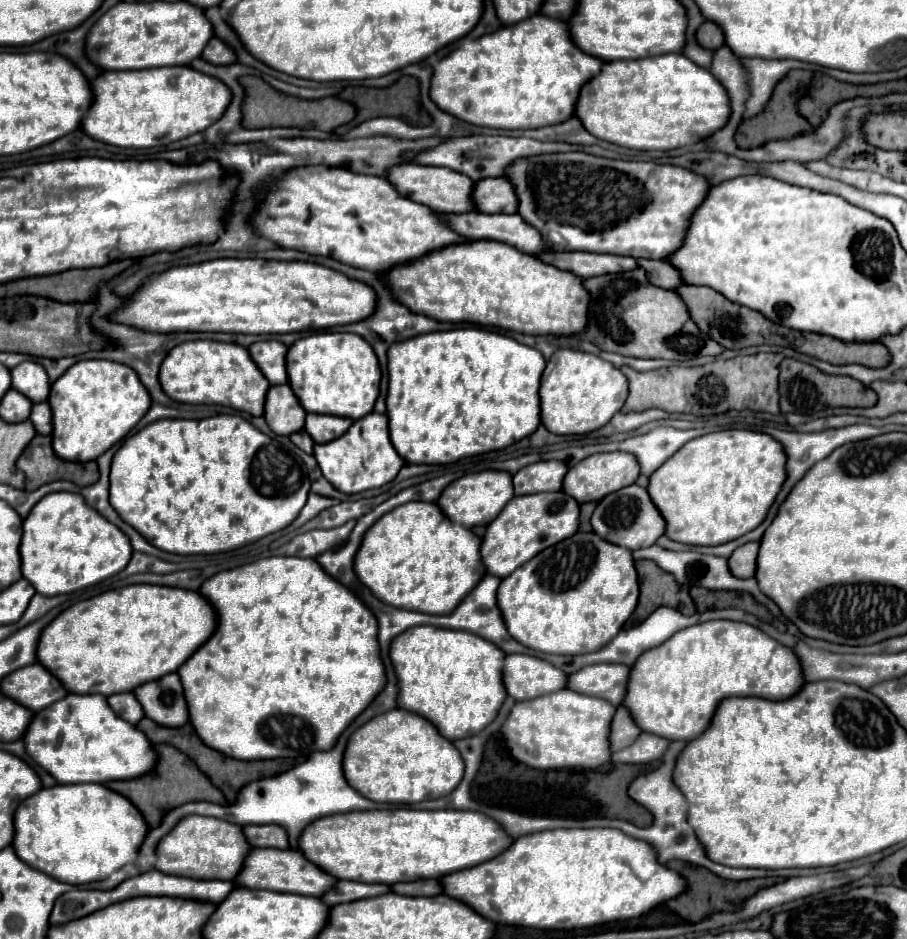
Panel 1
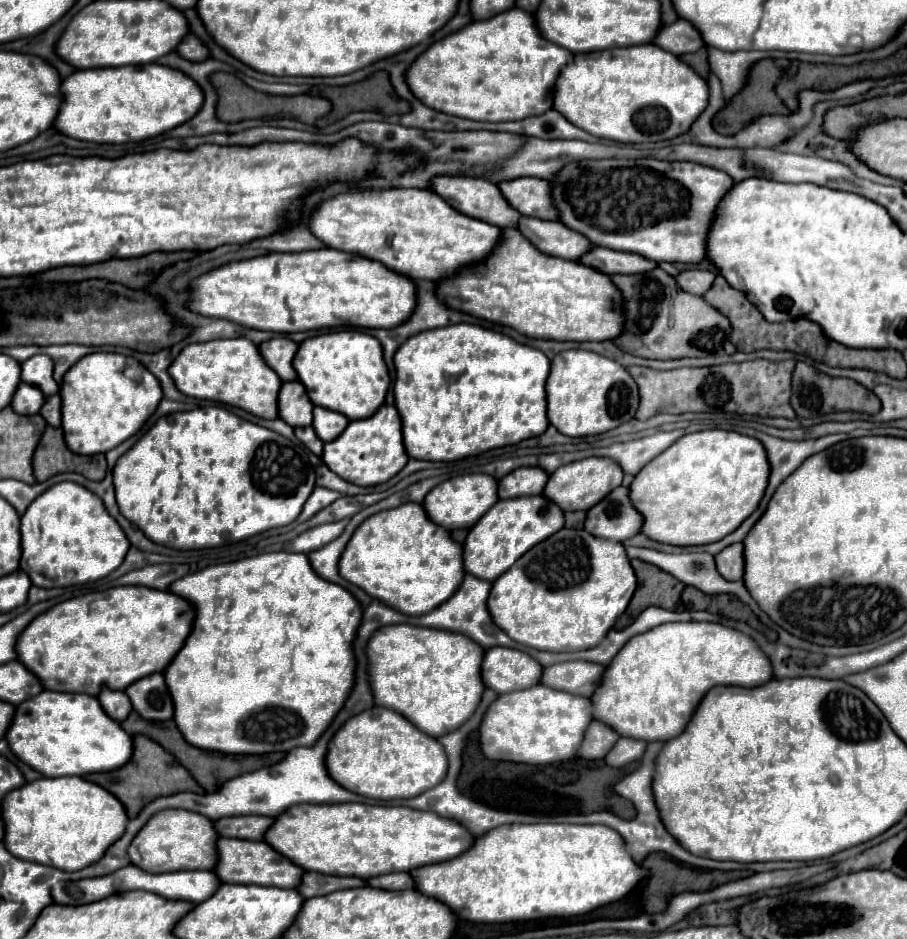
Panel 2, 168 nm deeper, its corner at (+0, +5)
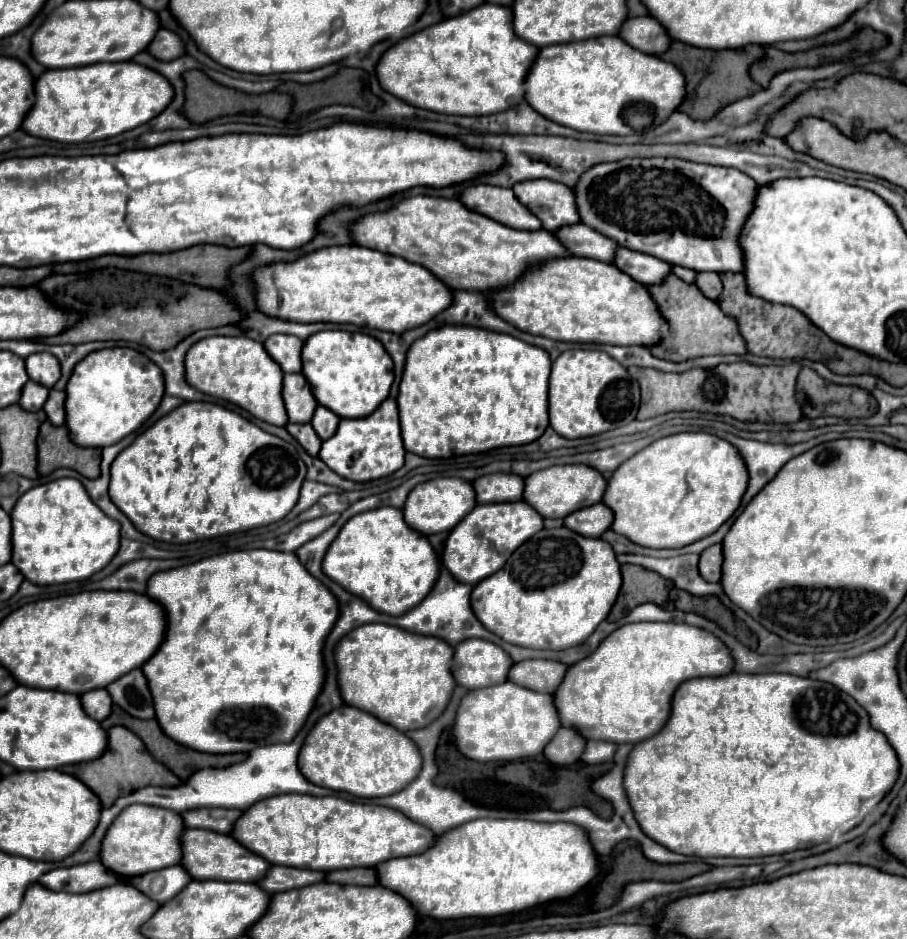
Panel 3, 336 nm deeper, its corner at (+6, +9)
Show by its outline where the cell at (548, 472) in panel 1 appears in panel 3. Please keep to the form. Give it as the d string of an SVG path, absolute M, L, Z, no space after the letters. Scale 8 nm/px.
M494 473L494 475L478 477L472 483L472 487L478 505L522 499L522 477L512 473Z

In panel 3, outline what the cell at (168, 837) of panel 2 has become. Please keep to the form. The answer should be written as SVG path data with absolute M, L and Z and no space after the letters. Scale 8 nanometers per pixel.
M130 805L108 827L100 847L100 861L106 869L124 877L136 877L150 869L178 865L178 833L182 833L182 827L178 813L174 815L150 805Z

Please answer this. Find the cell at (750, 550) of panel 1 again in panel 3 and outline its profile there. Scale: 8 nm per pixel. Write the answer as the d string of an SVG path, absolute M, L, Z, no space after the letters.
M712 545L708 549L704 549L700 553L700 563L698 563L700 575L710 581L710 583L718 583L722 577L722 547L720 545Z

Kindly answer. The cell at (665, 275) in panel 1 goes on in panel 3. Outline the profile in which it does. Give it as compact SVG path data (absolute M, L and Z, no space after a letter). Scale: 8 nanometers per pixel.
M698 273L696 277L696 285L698 289L702 289L702 293L706 297L710 297L712 301L716 301L722 293L722 281L718 277L718 273Z

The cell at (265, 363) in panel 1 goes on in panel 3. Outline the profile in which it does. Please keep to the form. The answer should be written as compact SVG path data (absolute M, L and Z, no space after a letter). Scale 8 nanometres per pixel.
M272 335L264 343L266 351L282 367L284 373L302 371L302 359L300 359L302 345L304 345L304 341L294 335Z

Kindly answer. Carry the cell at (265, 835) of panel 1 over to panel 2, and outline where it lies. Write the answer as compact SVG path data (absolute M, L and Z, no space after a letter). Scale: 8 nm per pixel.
M242 815L242 817L224 817L216 821L216 829L222 837L236 837L236 839L250 839L250 841L264 841L266 831L274 823L272 817L258 817L258 815Z

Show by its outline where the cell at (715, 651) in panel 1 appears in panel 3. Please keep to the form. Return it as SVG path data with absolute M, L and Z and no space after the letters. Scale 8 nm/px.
M630 623L612 631L598 649L566 669L566 675L554 691L554 705L562 727L576 729L588 741L638 743L662 729L670 715L670 699L680 683L692 677L726 675L730 673L730 651L712 633L678 623Z

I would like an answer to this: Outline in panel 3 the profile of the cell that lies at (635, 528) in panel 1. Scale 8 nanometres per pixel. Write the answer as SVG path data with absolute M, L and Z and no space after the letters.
M602 503L574 511L564 519L564 527L584 537L600 537L604 531L610 529L610 523L612 511Z

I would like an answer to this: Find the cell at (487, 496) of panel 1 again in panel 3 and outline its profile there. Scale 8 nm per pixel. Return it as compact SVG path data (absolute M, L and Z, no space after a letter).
M440 477L440 479L432 479L432 481L416 485L410 491L402 507L402 513L410 529L422 535L434 535L434 533L442 533L442 527L444 531L454 529L454 525L458 525L458 521L462 521L462 517L470 513L470 509L474 507L476 507L474 489L470 489L468 481L458 479L458 477Z

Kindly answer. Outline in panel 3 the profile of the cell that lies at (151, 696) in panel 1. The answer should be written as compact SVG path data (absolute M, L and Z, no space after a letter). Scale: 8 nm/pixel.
M132 669L130 673L122 675L118 681L110 683L106 691L110 693L112 701L132 717L138 717L138 719L154 717L152 695L148 691L148 681L142 669Z

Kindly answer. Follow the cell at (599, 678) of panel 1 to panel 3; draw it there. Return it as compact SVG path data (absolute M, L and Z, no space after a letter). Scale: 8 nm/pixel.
M528 659L514 663L508 679L516 685L522 685L526 689L538 691L538 693L554 693L560 681L564 679L566 665L558 661L546 661L546 659Z

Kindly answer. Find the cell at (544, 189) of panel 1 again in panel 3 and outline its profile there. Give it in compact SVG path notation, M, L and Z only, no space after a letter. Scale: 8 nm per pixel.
M634 157L594 165L580 177L574 195L582 223L618 241L620 247L650 253L698 273L744 271L740 233L754 209L758 185L738 169Z

